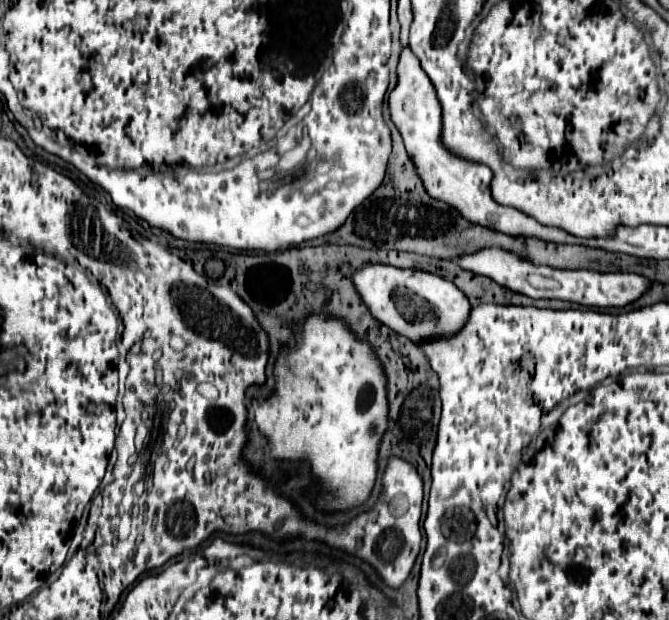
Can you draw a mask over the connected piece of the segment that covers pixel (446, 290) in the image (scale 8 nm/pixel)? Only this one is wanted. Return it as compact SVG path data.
M382 264L366 266L354 274L354 284L370 312L382 324L408 336L412 342L424 340L424 336L450 336L452 332L460 332L472 310L468 298L456 284L422 270L400 270Z

